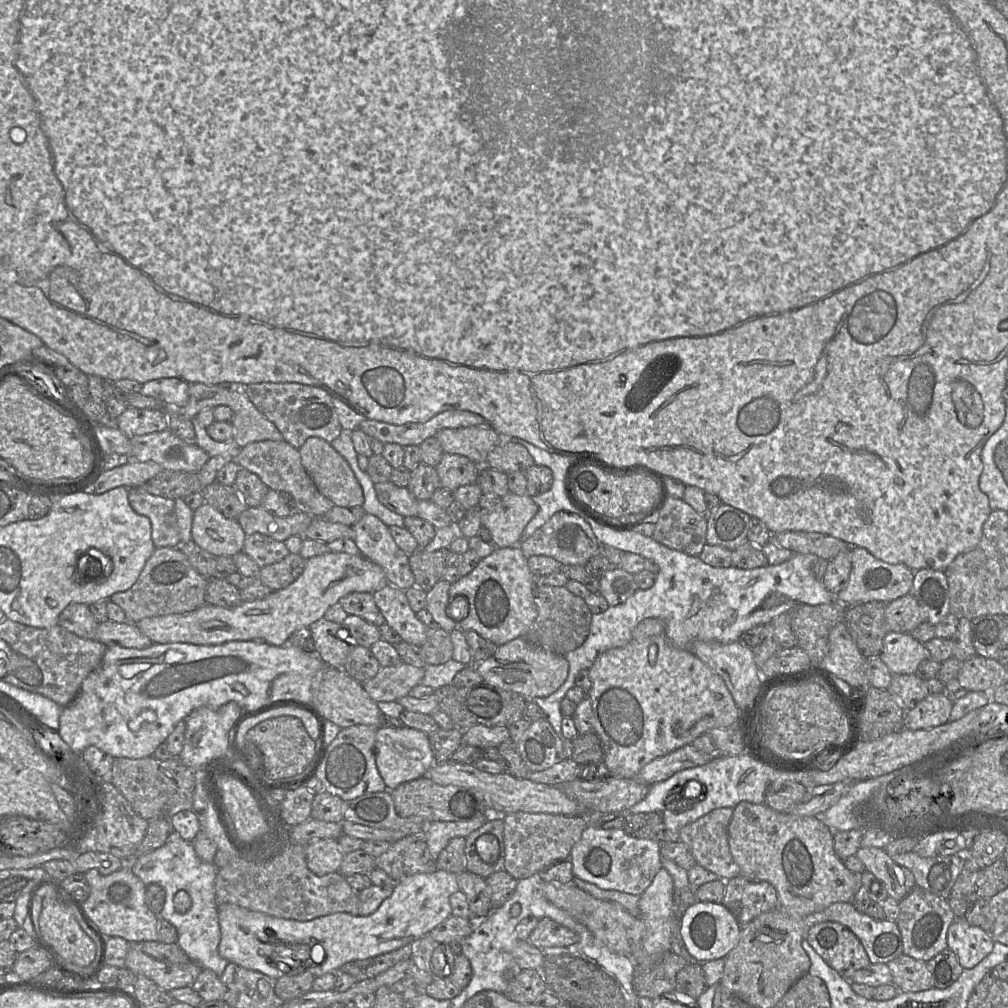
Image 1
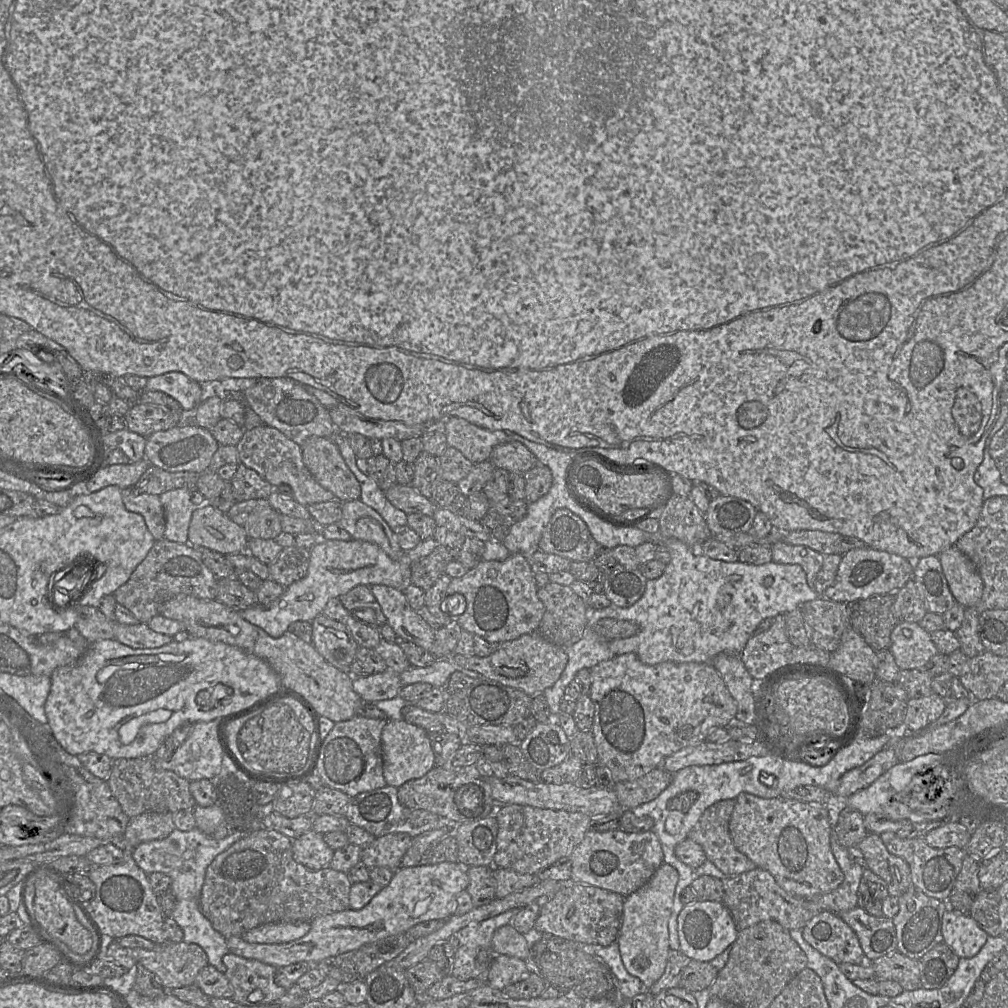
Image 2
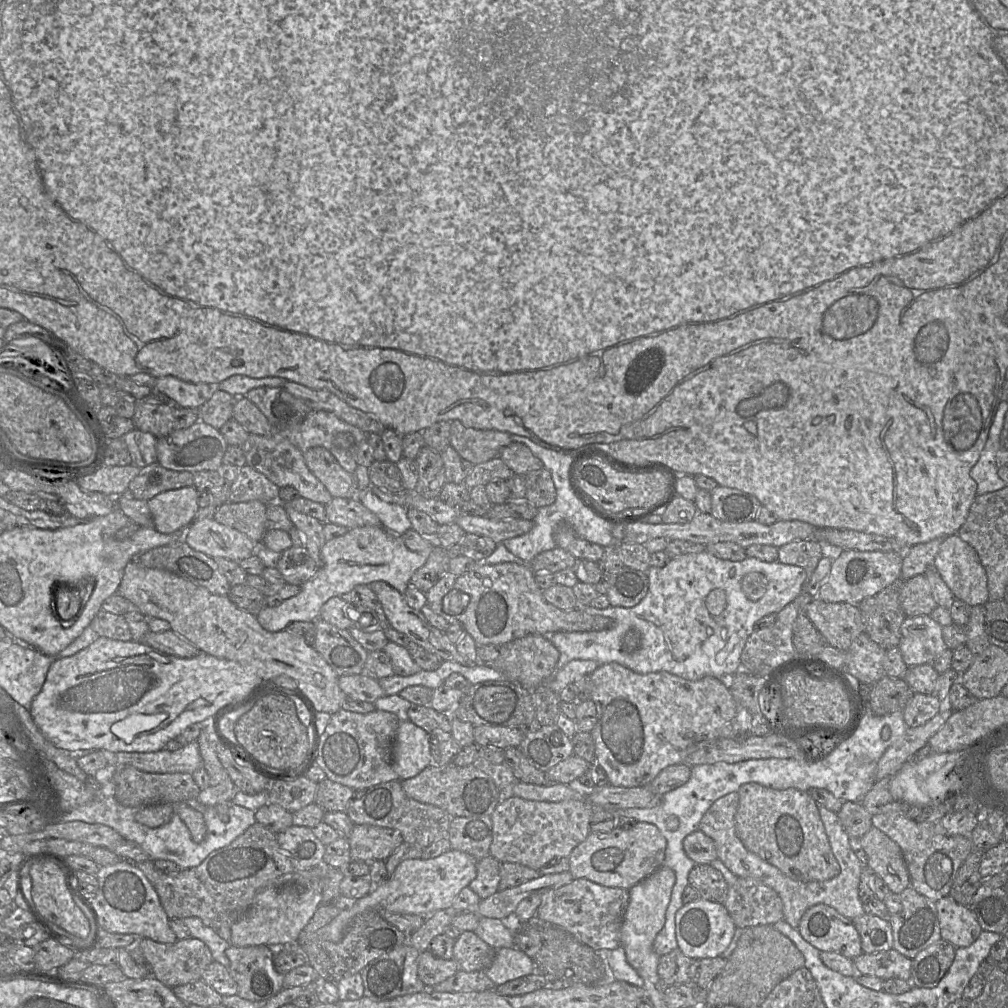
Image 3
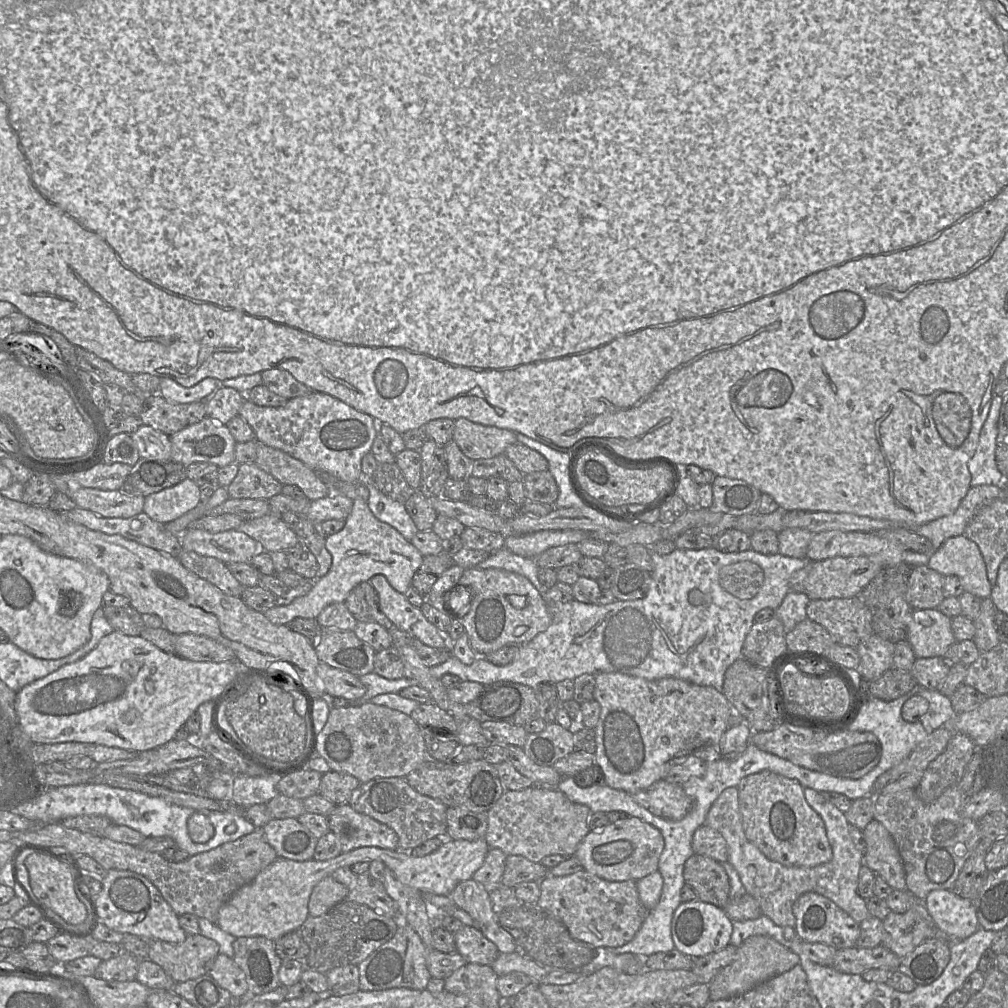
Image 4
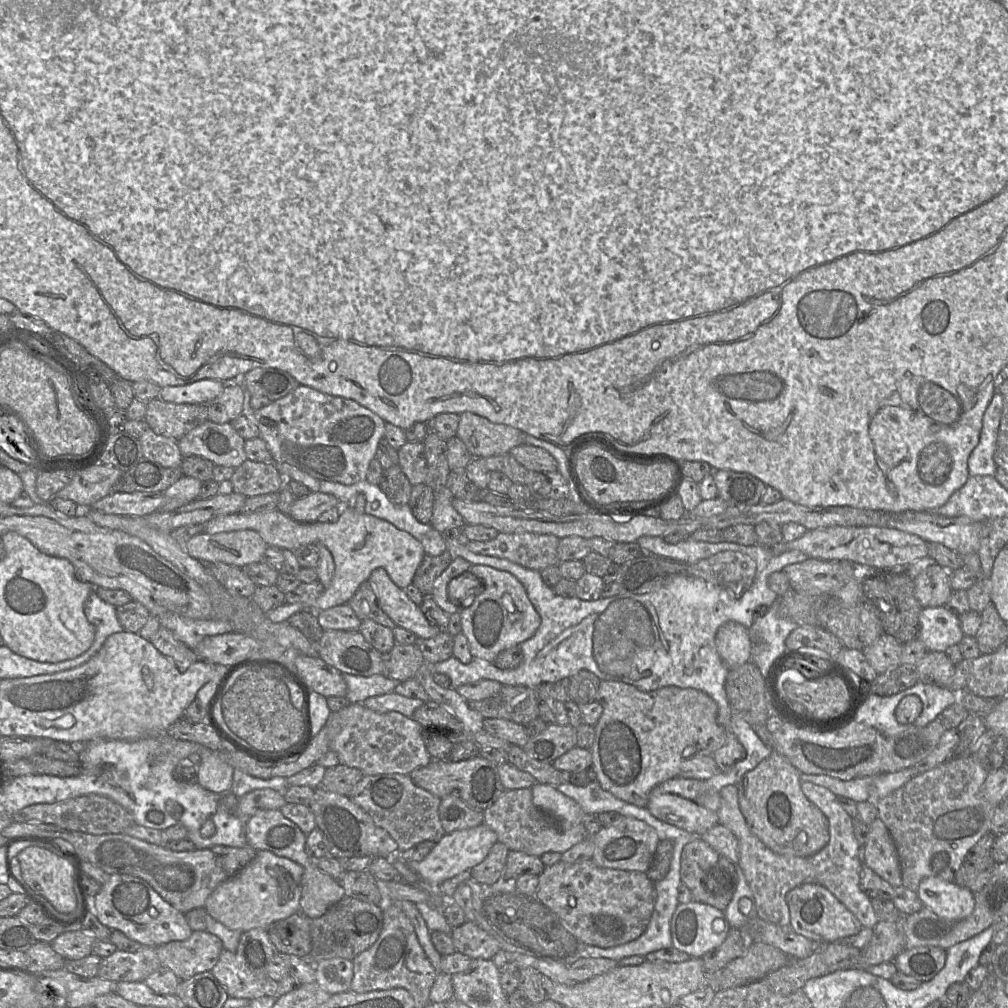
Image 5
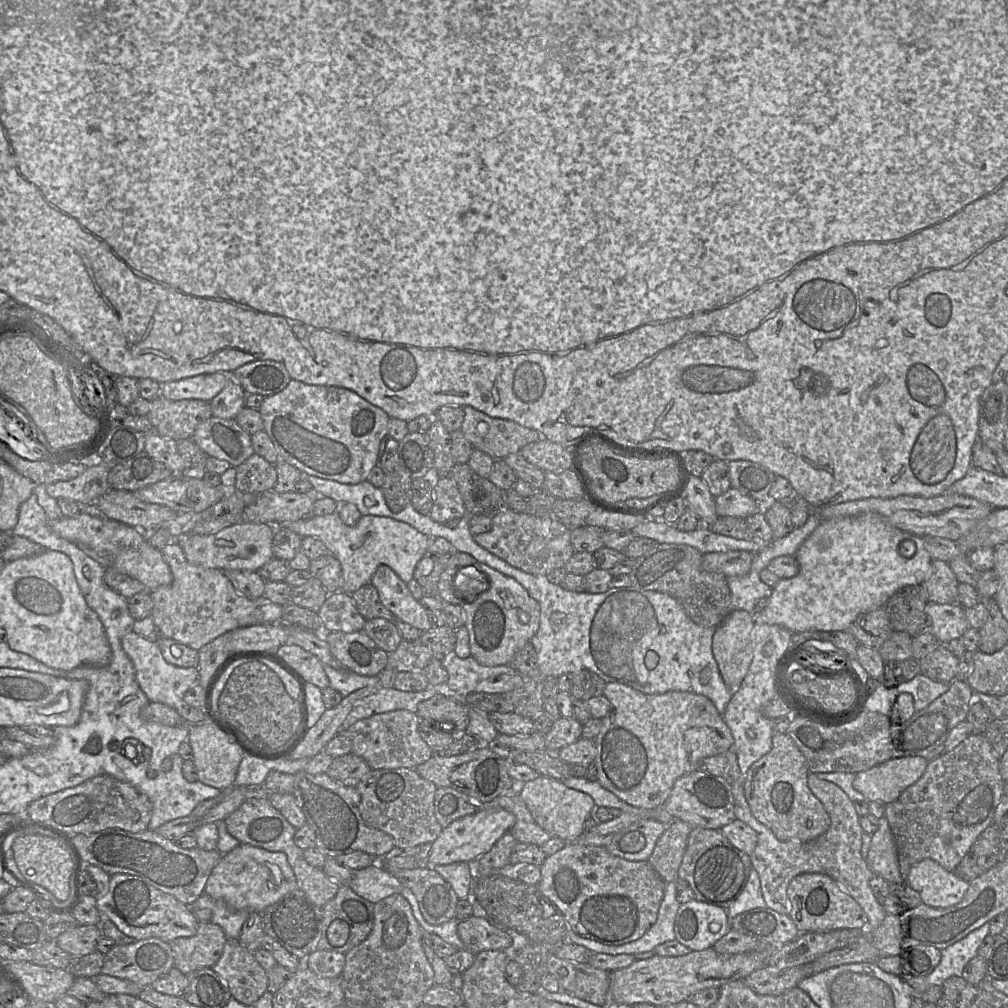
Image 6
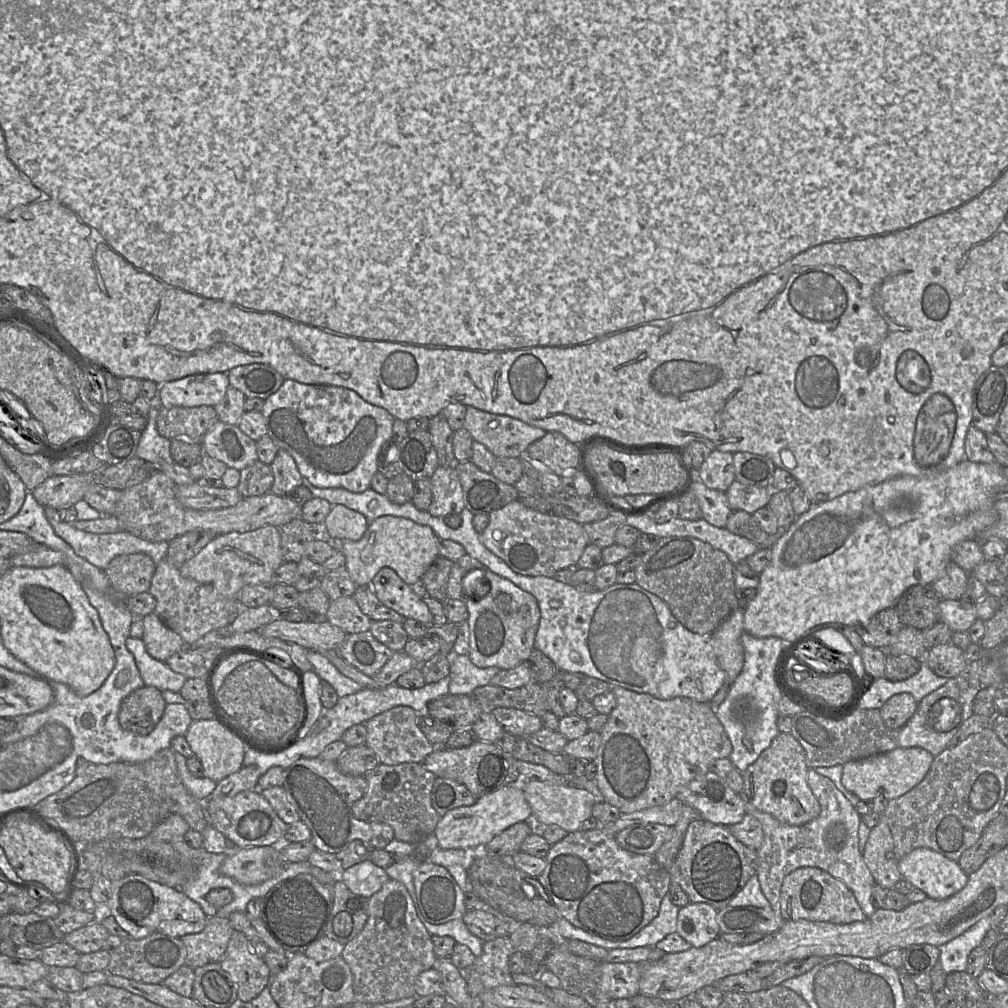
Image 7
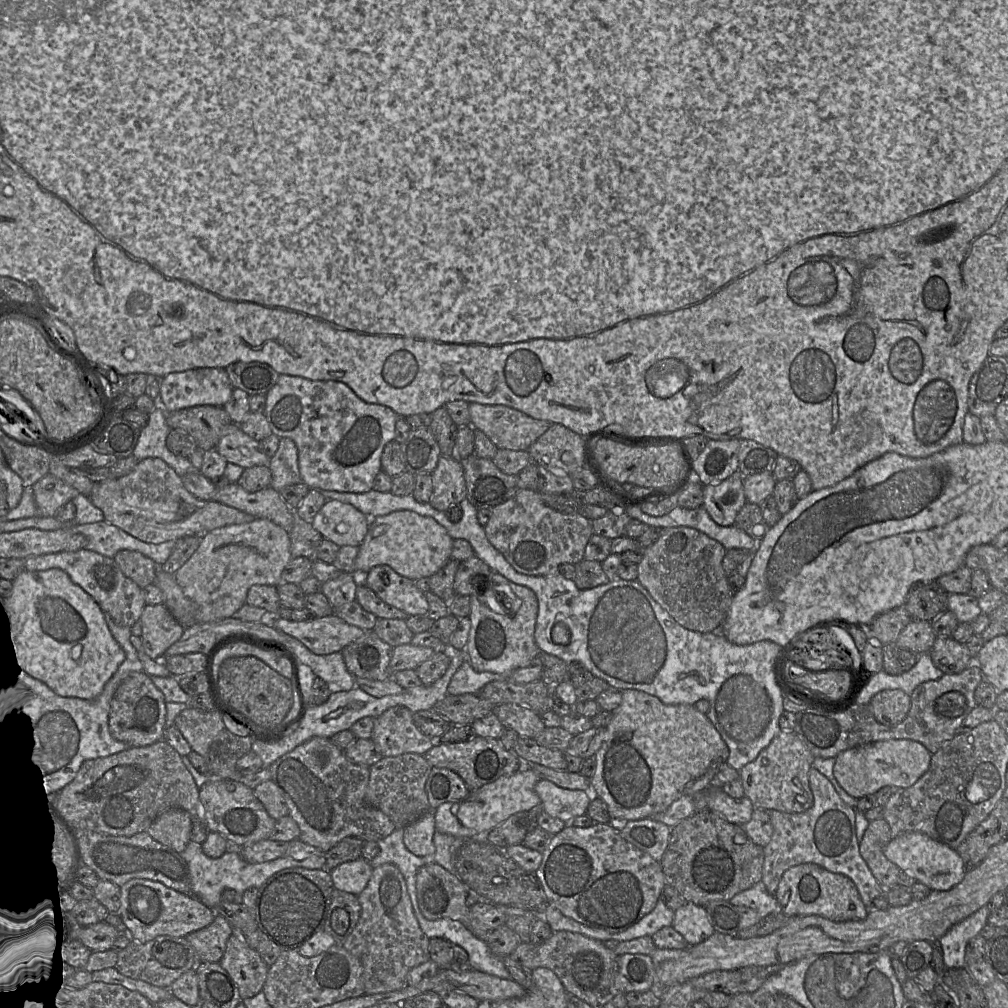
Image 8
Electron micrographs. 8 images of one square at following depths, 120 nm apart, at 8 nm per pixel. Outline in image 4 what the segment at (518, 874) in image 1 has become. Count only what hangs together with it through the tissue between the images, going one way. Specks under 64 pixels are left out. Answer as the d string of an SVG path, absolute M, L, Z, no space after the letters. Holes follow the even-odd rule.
M536 786L523 790L505 790L487 812L488 826L485 840L490 848L498 848L507 856L518 855L539 863L547 856L573 856L578 845L590 832L591 810L569 800L554 787Z

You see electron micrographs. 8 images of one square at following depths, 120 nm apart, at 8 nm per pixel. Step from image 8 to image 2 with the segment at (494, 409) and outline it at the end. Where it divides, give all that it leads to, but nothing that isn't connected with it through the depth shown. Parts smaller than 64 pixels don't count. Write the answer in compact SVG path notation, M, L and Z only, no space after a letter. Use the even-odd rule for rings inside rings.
M459 418L445 420L448 447L460 451L473 464L490 461L493 449L508 441L504 430L489 430Z

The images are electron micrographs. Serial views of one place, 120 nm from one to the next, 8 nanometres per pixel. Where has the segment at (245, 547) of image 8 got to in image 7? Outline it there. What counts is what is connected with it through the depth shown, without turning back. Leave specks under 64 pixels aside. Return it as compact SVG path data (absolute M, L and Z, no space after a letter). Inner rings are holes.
M266 525L247 532L232 531L216 535L199 553L179 567L179 570L185 578L211 584L222 596L238 599L241 589L246 585L271 586L273 575L282 563L284 557L280 528Z

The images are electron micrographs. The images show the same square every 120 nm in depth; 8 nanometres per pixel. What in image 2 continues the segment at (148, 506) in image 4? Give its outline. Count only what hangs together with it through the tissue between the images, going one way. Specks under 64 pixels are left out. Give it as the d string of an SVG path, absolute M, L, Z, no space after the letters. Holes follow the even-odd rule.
M177 488L159 495L165 512L164 539L188 544L188 530L192 514L197 508L190 498L190 489Z

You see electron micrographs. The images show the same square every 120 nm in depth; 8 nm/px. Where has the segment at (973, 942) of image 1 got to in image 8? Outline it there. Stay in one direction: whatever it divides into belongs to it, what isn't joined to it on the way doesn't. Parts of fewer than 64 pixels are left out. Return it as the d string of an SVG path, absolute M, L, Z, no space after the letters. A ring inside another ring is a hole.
M906 832L892 838L884 847L883 853L888 860L931 890L950 890L966 874L965 863L955 849L936 842L921 832Z

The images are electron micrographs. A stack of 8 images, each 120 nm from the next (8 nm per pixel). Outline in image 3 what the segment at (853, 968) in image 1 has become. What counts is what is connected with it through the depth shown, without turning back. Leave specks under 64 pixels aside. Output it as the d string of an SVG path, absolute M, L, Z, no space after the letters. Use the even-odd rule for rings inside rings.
M826 904L807 909L797 929L820 951L834 952L851 960L863 953L861 938L852 920Z

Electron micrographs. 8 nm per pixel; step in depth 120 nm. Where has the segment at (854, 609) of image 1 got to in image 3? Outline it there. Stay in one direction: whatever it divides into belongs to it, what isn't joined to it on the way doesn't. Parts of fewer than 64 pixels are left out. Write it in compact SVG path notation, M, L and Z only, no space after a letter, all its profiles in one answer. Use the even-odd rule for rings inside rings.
M897 579L858 605L864 623L864 633L885 650L898 647L900 643L901 625L906 618L900 603L905 581L907 580Z

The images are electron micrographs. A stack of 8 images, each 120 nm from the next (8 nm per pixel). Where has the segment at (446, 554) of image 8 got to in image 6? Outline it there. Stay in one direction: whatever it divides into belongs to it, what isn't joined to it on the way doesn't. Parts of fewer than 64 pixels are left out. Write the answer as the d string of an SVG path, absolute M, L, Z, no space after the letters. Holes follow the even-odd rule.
M338 513L325 516L309 515L275 527L286 527L301 537L309 536L323 542L329 554L335 557L341 565L342 587L340 591L348 594L370 583L374 572L380 565L390 567L403 582L410 582L414 577L417 563L428 553L429 536L405 522L383 516L362 515L355 525L348 526L343 523Z

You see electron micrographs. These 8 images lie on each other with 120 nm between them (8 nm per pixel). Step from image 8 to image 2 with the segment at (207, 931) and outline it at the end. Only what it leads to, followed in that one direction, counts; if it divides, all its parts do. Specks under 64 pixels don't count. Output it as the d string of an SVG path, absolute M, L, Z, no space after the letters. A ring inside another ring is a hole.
M184 941L157 944L153 950L136 948L130 951L136 962L155 974L164 989L194 984L197 974L208 965L203 949Z

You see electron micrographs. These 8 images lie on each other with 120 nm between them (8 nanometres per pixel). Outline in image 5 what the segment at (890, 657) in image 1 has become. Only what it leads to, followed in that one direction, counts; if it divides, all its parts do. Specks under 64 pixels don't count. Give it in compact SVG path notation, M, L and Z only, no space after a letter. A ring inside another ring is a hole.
M946 606L922 608L919 614L920 640L927 651L945 652L952 645L959 644L964 634L959 616Z

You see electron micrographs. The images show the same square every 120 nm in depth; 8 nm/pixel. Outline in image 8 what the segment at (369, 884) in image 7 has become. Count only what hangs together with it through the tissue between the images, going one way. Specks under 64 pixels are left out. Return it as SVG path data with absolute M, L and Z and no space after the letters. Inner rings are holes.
M364 858L344 862L332 869L331 877L335 889L346 891L356 896L366 887L373 867Z

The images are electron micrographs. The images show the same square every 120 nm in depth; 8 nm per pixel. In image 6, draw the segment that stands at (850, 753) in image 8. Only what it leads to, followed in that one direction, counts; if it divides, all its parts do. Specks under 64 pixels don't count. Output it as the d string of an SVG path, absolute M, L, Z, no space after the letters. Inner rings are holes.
M921 756L894 758L855 774L853 787L866 801L891 803L925 773L929 760Z

